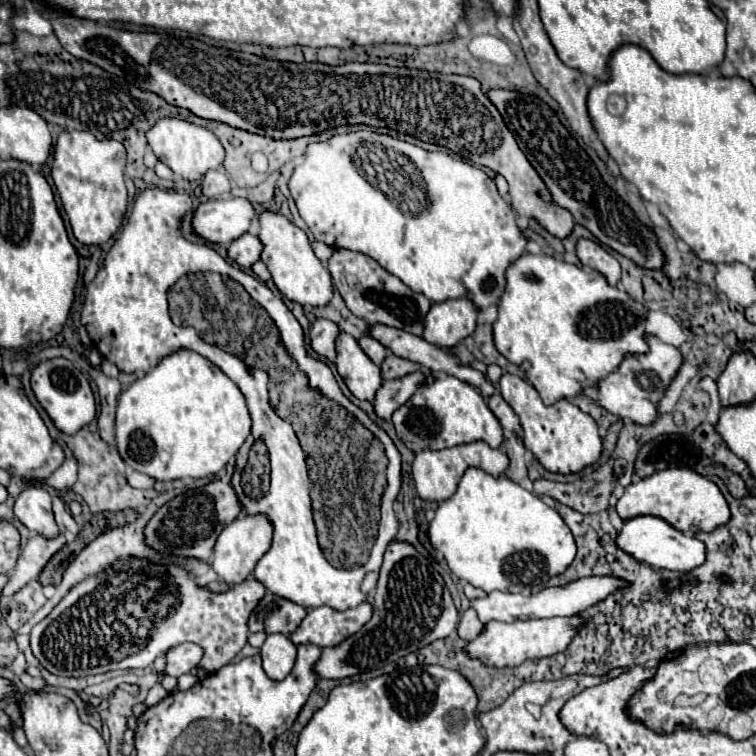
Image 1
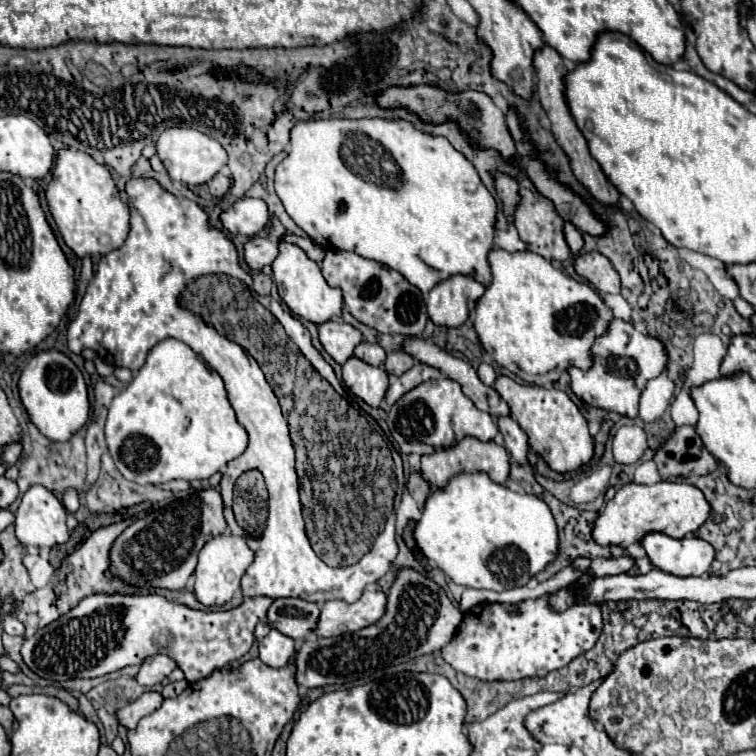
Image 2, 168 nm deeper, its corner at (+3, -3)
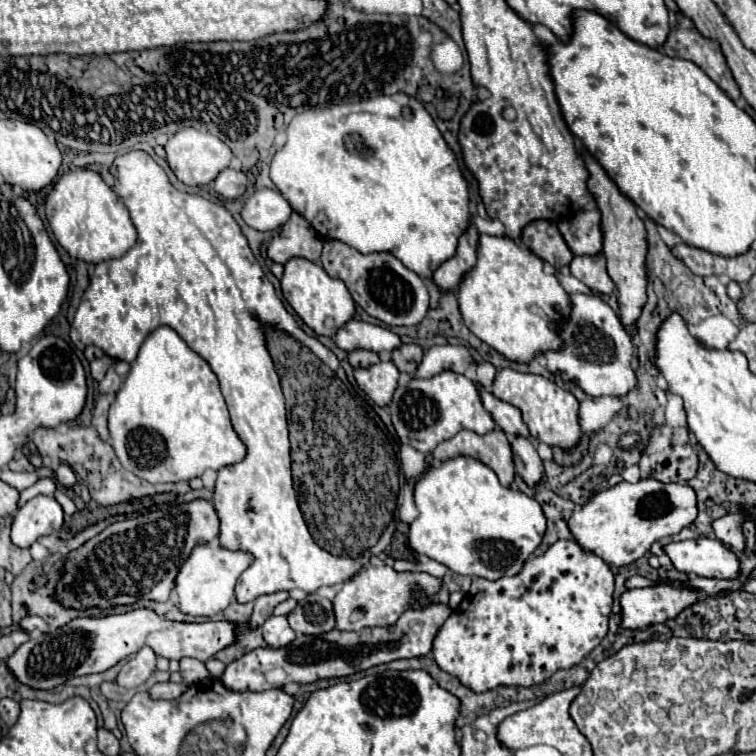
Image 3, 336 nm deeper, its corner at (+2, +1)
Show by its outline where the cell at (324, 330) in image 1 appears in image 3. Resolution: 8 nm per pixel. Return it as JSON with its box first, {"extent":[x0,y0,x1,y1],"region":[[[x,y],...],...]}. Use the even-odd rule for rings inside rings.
{"extent":[335,320,401,352],"region":[[[349,320],[347,324],[343,324],[337,330],[335,344],[337,344],[337,348],[341,348],[345,352],[351,352],[355,348],[367,348],[373,352],[381,352],[381,350],[397,348],[401,344],[401,340],[397,334],[393,334],[391,330],[387,330],[383,326]]]}

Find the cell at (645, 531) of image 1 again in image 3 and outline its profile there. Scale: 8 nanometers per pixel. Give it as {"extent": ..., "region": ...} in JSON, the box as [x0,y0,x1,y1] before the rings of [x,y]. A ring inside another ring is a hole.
{"extent":[663,538,739,578],"region":[[[691,538],[669,542],[663,546],[673,566],[685,574],[705,578],[735,578],[739,574],[739,560],[717,538]]]}

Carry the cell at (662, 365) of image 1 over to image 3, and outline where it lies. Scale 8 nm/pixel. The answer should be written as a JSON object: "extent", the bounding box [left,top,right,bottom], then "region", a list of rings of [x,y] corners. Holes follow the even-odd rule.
{"extent":[545,294,637,396],"region":[[[595,294],[571,296],[573,312],[569,320],[557,326],[559,336],[565,342],[561,352],[545,352],[547,368],[551,374],[561,376],[563,380],[579,386],[587,396],[625,396],[637,386],[637,378],[631,366],[633,360],[633,340],[627,328],[623,326],[617,312],[611,310]]]}

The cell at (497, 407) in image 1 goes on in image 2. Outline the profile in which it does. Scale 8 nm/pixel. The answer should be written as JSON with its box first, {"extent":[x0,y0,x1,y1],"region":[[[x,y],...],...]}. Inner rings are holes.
{"extent":[498,418,528,464],"region":[[[498,418],[498,428],[504,434],[504,446],[518,464],[528,464],[528,436],[512,418]]]}

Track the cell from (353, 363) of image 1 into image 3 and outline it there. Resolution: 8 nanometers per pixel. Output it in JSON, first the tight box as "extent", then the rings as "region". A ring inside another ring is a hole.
{"extent":[355,362,399,406],"region":[[[379,362],[369,368],[355,368],[355,380],[375,404],[385,406],[391,402],[397,388],[399,370],[393,362]]]}

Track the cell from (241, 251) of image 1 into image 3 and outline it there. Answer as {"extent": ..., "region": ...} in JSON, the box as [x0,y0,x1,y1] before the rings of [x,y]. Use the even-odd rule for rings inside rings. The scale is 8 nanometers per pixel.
{"extent":[267,212,321,264],"region":[[[293,212],[281,230],[271,238],[267,246],[267,256],[273,262],[285,264],[293,256],[319,262],[321,256],[321,236],[307,224],[305,218]]]}

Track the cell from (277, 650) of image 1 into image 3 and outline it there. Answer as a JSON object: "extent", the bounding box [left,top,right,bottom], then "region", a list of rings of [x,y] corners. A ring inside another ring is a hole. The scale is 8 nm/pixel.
{"extent":[263,616,295,648],"region":[[[271,616],[263,626],[263,640],[269,648],[283,648],[295,640],[295,632],[289,628],[285,616]]]}

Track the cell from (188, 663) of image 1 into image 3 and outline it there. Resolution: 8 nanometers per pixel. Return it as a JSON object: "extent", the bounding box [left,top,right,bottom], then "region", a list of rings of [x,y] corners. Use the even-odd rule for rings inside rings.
{"extent":[117,646,157,688],"region":[[[145,646],[141,648],[133,660],[129,660],[119,676],[117,676],[117,684],[123,686],[123,688],[135,688],[135,686],[141,686],[153,672],[155,672],[155,664],[157,664],[157,654]]]}

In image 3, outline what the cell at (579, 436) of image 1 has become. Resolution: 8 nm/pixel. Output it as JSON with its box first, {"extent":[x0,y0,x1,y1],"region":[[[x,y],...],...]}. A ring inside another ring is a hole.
{"extent":[493,368,581,450],"region":[[[511,368],[501,370],[495,376],[493,382],[493,396],[497,396],[503,402],[509,402],[513,406],[517,406],[523,414],[523,422],[529,428],[529,434],[535,442],[543,442],[549,446],[557,446],[563,450],[573,450],[581,438],[581,426],[579,426],[579,402],[577,398],[559,388],[555,382],[543,378],[543,376],[535,376],[535,374],[521,374],[515,372]]]}

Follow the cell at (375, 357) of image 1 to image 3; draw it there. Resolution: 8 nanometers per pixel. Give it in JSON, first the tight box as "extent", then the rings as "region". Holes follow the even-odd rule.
{"extent":[349,350,379,366],"region":[[[353,350],[349,352],[349,364],[351,366],[373,366],[375,362],[379,362],[379,356],[371,350]]]}

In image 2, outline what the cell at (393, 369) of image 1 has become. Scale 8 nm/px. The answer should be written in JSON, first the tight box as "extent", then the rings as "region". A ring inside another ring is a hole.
{"extent":[384,350,414,376],"region":[[[394,350],[394,352],[388,354],[384,366],[386,366],[386,372],[388,372],[390,376],[402,376],[406,370],[410,370],[412,364],[414,364],[414,358],[412,358],[408,352],[404,352],[404,350]]]}

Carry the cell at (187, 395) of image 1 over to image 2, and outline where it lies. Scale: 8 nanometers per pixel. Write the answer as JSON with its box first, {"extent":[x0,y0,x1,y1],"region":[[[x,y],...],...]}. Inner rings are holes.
{"extent":[106,338,248,484],"region":[[[176,338],[158,342],[146,356],[144,366],[134,380],[114,396],[106,418],[106,444],[116,468],[124,478],[136,484],[166,484],[178,478],[204,480],[220,472],[230,460],[246,450],[248,434],[238,424],[236,414],[228,402],[228,394],[218,372],[210,370],[200,356]]]}

